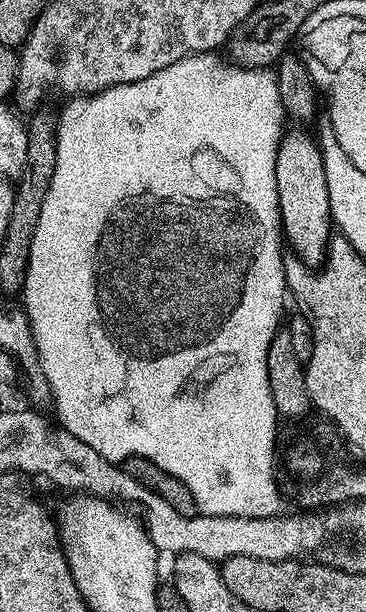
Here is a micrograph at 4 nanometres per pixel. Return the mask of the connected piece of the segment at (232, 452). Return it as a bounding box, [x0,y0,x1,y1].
[21,52,289,518]

